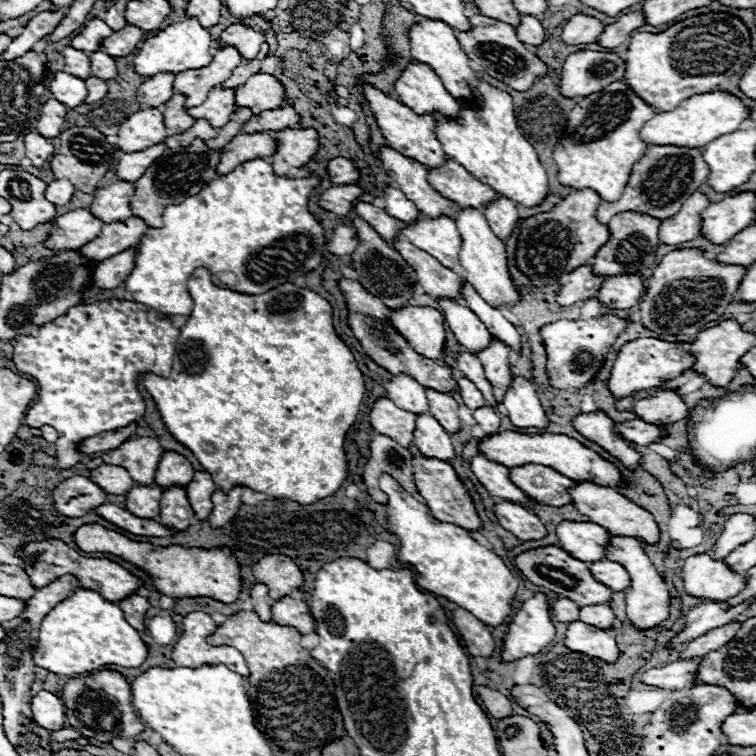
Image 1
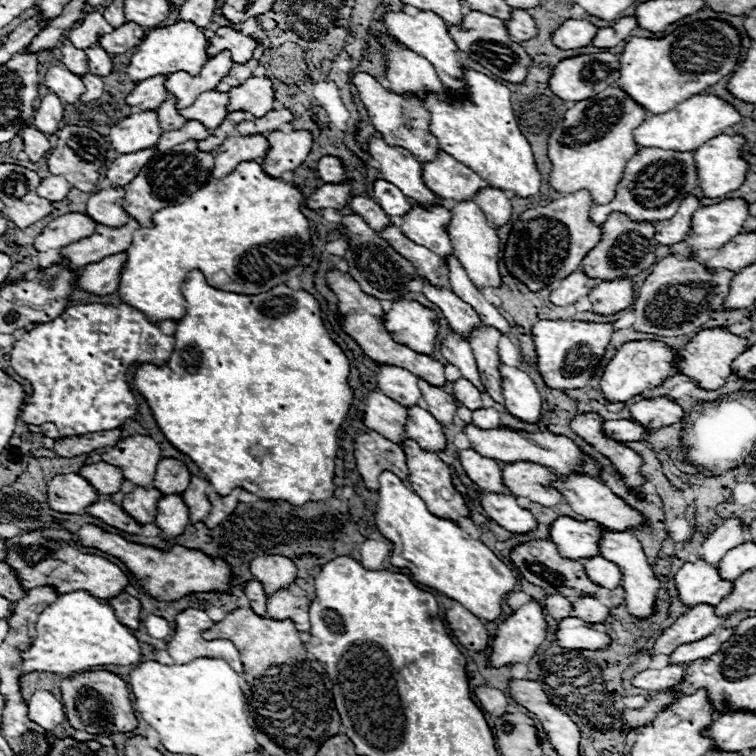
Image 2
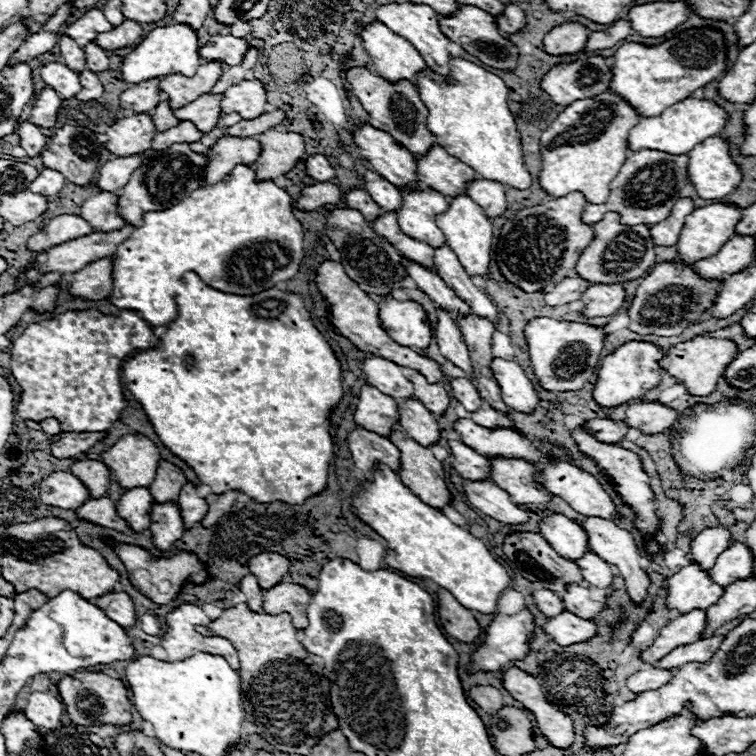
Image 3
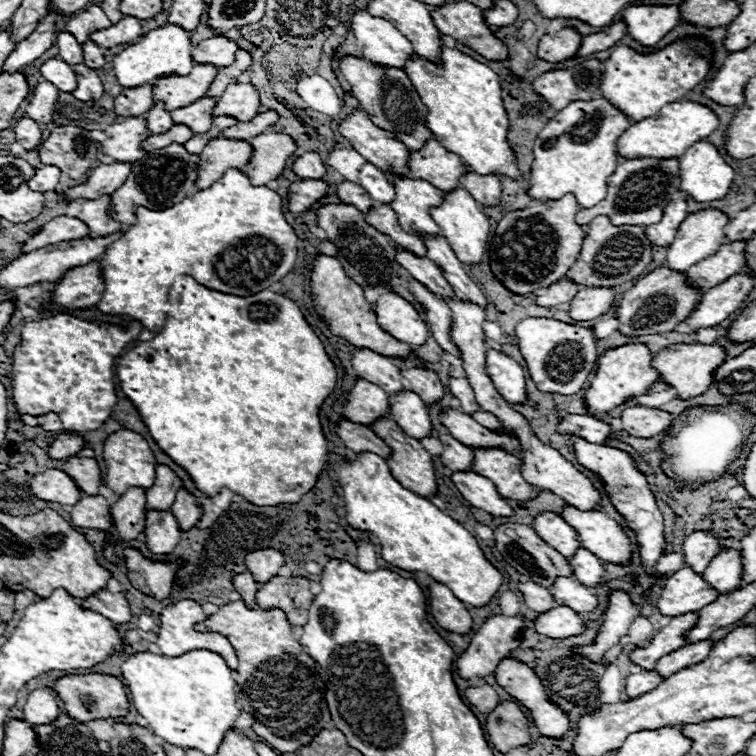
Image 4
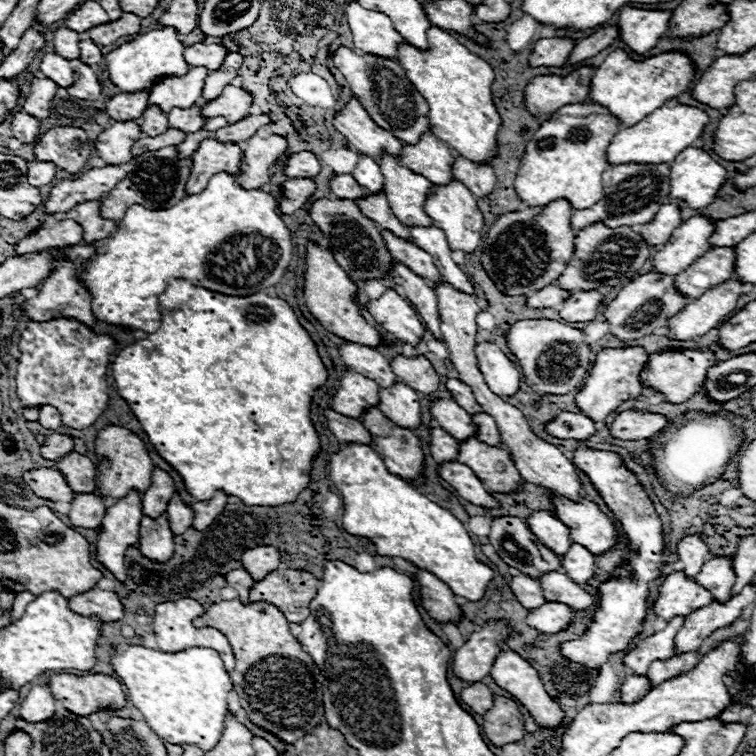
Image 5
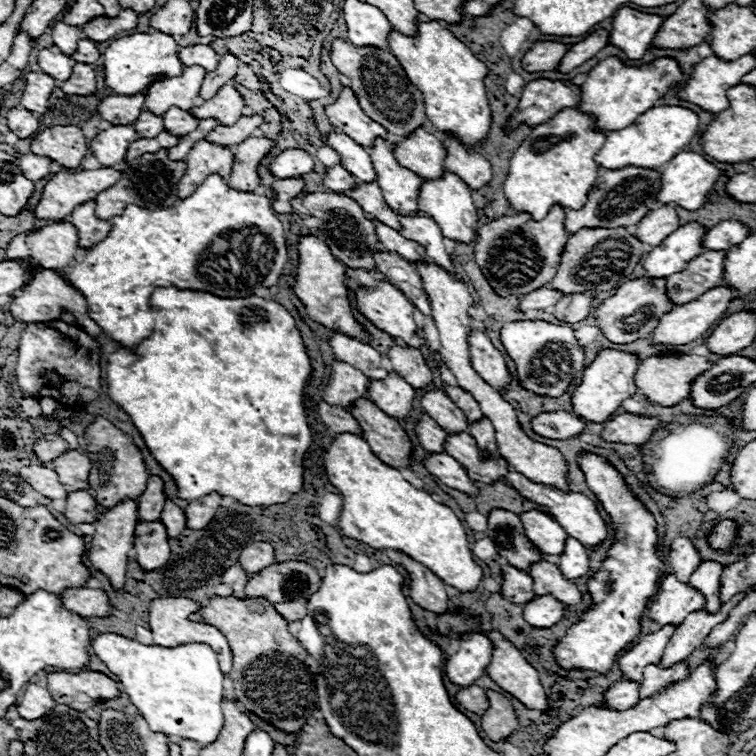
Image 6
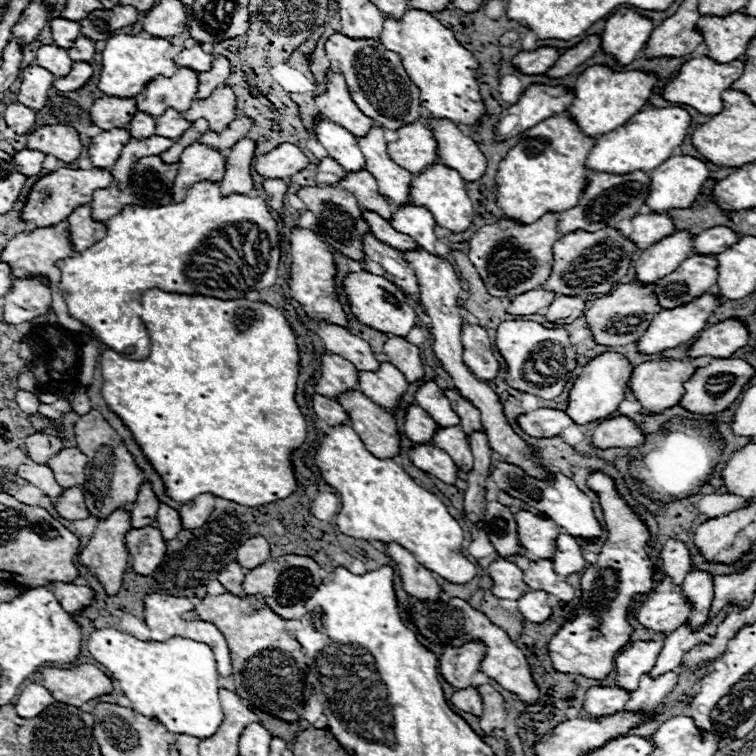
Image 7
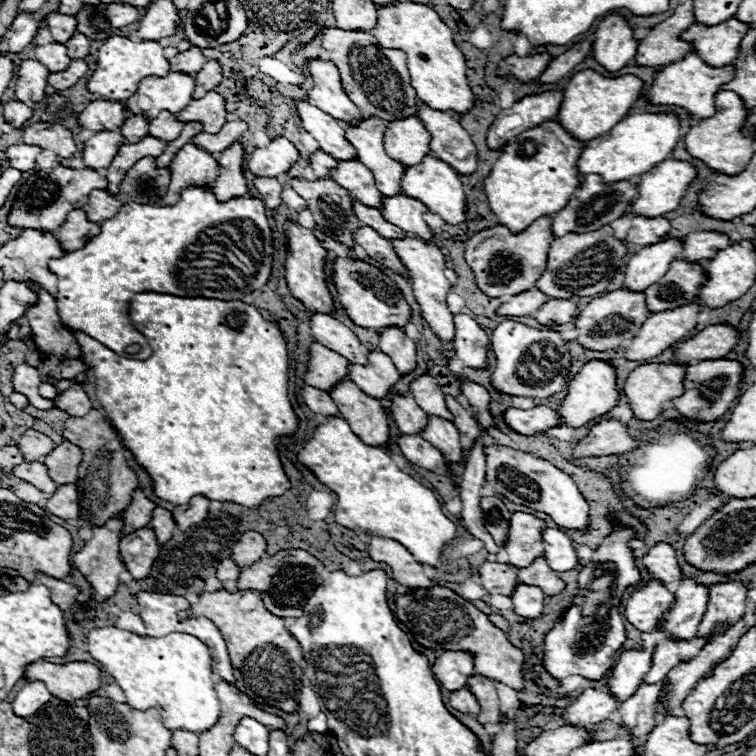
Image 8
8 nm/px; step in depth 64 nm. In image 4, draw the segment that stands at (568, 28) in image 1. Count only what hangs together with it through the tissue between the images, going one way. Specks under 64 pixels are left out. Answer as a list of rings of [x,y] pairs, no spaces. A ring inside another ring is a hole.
[[[560,30],[554,36],[542,36],[538,42],[538,58],[546,62],[564,62],[576,54],[580,48],[582,36],[574,30]]]

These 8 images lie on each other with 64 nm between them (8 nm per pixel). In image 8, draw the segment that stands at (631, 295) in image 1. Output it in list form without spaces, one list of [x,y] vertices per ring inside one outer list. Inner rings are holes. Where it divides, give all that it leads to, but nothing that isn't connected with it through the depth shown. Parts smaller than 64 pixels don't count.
[[[548,300],[546,304],[542,304],[542,308],[538,308],[538,312],[534,314],[536,322],[544,324],[544,326],[554,326],[554,324],[566,324],[572,322],[572,318],[576,316],[576,304],[570,300]]]

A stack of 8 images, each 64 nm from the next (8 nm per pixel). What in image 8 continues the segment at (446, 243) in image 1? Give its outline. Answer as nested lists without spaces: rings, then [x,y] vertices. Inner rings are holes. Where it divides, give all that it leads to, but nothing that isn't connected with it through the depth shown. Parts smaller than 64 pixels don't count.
[[[374,116],[364,118],[360,126],[354,124],[342,124],[346,138],[350,138],[350,144],[354,144],[354,150],[358,154],[358,160],[374,174],[376,188],[384,196],[394,196],[402,192],[400,178],[402,178],[402,164],[390,158],[384,150],[384,130],[386,122],[378,120]]]

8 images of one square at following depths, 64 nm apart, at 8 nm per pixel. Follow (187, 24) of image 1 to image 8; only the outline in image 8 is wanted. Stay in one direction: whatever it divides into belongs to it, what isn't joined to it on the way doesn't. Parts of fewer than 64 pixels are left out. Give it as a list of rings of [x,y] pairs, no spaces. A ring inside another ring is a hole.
[[[110,36],[98,50],[96,70],[90,74],[86,88],[90,94],[98,94],[102,100],[126,100],[136,92],[136,86],[146,76],[168,76],[170,64],[164,58],[164,48],[158,42],[128,40],[122,36]]]

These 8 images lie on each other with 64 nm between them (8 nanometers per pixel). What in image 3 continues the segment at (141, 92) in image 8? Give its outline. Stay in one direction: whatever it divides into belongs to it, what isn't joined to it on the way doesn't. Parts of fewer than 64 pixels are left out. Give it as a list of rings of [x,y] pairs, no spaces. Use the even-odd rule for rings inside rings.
[[[204,62],[194,76],[164,76],[160,78],[160,92],[168,96],[170,108],[182,108],[198,96],[210,92],[222,74],[222,62]]]

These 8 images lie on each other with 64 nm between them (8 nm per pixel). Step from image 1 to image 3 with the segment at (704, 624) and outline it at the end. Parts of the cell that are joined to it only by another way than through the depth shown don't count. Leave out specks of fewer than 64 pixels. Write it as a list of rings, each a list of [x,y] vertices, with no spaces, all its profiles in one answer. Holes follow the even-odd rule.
[[[694,610],[694,612],[682,614],[676,620],[670,620],[668,626],[664,626],[658,632],[654,644],[640,654],[640,658],[646,664],[654,664],[662,656],[672,652],[674,648],[696,642],[698,634],[704,630],[704,624],[706,624],[706,612],[704,610]]]

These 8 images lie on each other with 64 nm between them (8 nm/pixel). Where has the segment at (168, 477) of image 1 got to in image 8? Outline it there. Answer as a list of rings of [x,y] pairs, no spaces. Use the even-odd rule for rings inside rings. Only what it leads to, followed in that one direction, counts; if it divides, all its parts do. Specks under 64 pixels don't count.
[[[142,488],[134,490],[134,494],[132,494],[132,502],[130,502],[130,504],[126,506],[126,510],[122,512],[122,518],[124,518],[122,536],[130,534],[130,532],[134,532],[134,530],[138,530],[138,528],[148,526],[154,508],[156,508],[156,504],[144,496]]]

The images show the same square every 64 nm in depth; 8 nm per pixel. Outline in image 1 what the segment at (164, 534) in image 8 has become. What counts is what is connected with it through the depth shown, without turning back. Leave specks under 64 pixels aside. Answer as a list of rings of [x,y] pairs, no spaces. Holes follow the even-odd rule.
[[[194,472],[192,482],[186,486],[186,494],[188,494],[188,502],[196,514],[196,518],[206,520],[212,512],[212,492],[216,492],[216,486],[210,478],[208,472]]]

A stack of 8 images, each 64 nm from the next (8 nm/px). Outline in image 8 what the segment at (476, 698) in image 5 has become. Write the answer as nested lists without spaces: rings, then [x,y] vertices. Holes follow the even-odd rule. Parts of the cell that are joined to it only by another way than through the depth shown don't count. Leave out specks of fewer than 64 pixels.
[[[462,688],[462,690],[452,692],[452,694],[450,694],[450,706],[456,708],[458,712],[472,714],[472,716],[476,716],[478,710],[480,710],[478,700],[474,698],[474,694],[472,694],[468,688]]]

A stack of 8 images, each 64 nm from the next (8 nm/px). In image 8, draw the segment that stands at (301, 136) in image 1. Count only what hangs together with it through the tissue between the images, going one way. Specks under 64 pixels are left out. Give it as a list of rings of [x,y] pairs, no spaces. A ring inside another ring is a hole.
[[[232,144],[224,152],[216,156],[220,168],[218,178],[210,186],[210,190],[216,194],[216,200],[230,200],[244,196],[248,192],[246,178],[242,174],[242,162],[244,162],[244,148],[242,144]]]

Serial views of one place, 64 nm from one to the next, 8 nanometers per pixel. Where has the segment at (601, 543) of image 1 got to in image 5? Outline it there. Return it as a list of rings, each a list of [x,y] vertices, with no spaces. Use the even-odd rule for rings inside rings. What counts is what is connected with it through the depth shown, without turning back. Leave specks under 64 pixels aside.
[[[532,512],[532,516],[526,518],[526,526],[542,544],[546,544],[546,548],[558,556],[564,556],[572,544],[570,530],[552,512]]]

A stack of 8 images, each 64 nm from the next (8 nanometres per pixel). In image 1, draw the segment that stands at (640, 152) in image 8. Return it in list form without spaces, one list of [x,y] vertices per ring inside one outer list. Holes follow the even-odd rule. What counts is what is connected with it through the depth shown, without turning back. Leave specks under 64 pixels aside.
[[[708,92],[708,94],[696,94],[688,100],[684,100],[678,108],[670,112],[660,112],[652,120],[648,120],[640,128],[640,138],[646,140],[646,144],[656,146],[682,146],[682,148],[702,148],[710,140],[734,132],[742,120],[748,118],[748,106],[744,106],[738,98],[726,94],[726,92]]]

